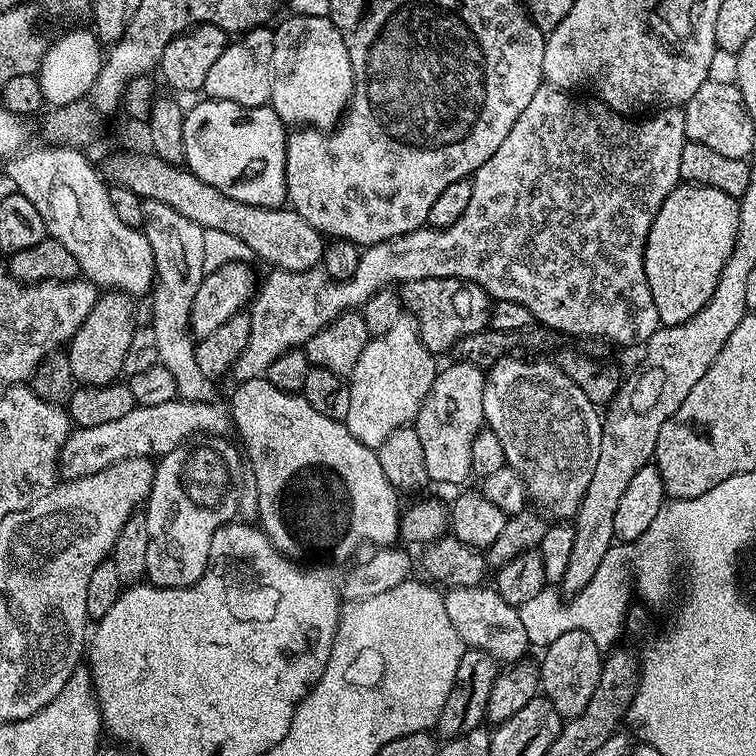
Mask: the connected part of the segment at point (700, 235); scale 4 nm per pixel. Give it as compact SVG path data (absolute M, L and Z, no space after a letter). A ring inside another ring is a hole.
M685 183L662 202L644 247L646 282L650 282L650 294L654 294L661 325L678 326L710 302L722 266L726 266L726 258L730 258L730 250L734 248L739 205L737 197L722 194L722 190Z

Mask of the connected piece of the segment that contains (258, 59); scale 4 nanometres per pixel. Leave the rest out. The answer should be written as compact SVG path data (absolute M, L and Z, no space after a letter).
M257 26L248 29L247 32L237 35L222 50L222 54L210 66L210 71L206 73L206 82L202 89L203 95L209 100L221 100L222 102L238 102L238 106L247 108L262 108L270 101L270 86L272 85L272 37L273 29L268 26Z

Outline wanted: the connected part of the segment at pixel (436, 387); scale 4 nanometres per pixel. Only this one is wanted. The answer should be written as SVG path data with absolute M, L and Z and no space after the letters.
M471 362L459 363L437 371L426 398L420 401L420 413L414 421L418 442L422 442L422 454L426 458L428 479L440 484L460 484L472 476L470 449L476 435L485 427L482 410L485 369Z

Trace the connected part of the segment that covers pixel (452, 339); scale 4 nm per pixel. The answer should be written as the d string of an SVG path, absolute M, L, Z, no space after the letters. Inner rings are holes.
M422 278L410 280L399 289L400 303L416 321L420 340L426 350L433 354L448 352L457 347L460 341L475 332L488 328L490 298L482 286L469 280L458 278Z

